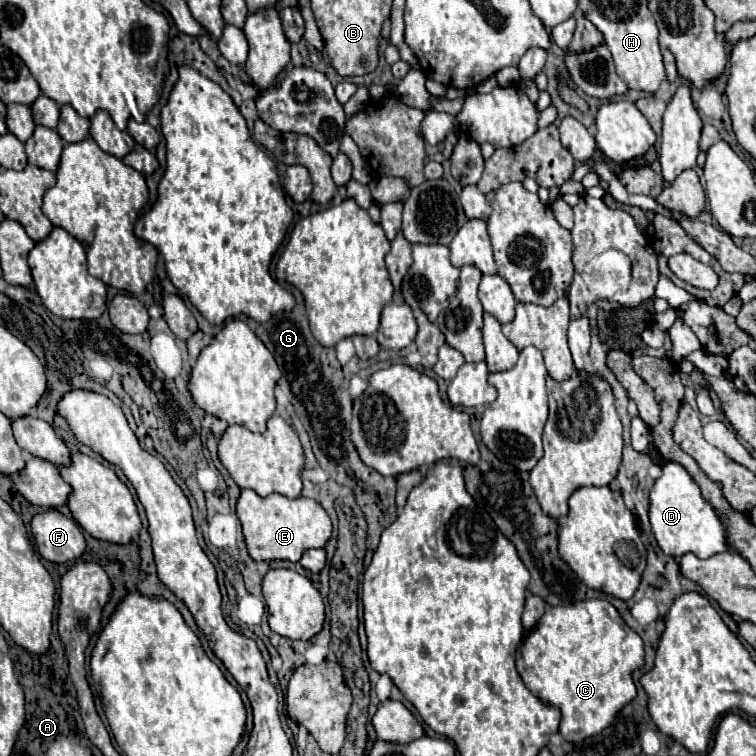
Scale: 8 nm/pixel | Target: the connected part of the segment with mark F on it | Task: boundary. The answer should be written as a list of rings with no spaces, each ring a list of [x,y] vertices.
[[[56,509],[36,513],[32,517],[30,529],[38,553],[52,563],[76,561],[86,549],[80,525]]]

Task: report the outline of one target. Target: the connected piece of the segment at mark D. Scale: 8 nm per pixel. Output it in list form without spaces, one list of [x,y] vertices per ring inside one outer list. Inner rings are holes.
[[[666,463],[662,467],[662,475],[654,481],[654,487],[650,491],[648,515],[652,533],[660,549],[670,557],[682,557],[684,553],[690,551],[700,559],[708,559],[722,551],[736,553],[726,543],[724,525],[720,523],[720,517],[716,515],[714,507],[702,499],[700,487],[696,487],[694,479],[678,463]]]

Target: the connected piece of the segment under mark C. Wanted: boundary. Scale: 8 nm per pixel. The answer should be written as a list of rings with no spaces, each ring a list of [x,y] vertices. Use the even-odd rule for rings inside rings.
[[[588,599],[574,603],[570,607],[548,609],[546,619],[536,625],[536,631],[530,631],[520,653],[518,653],[518,673],[524,679],[526,687],[540,697],[542,701],[556,705],[562,711],[560,735],[570,743],[580,743],[586,737],[602,733],[634,697],[636,685],[632,673],[644,665],[644,645],[636,631],[632,631],[606,599]]]

